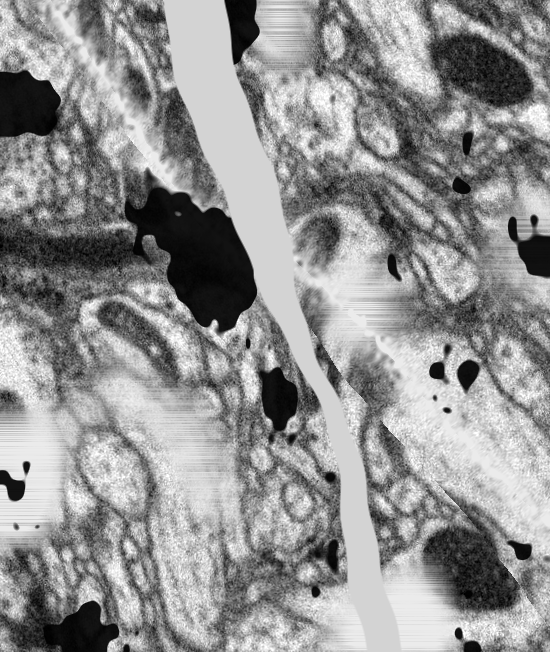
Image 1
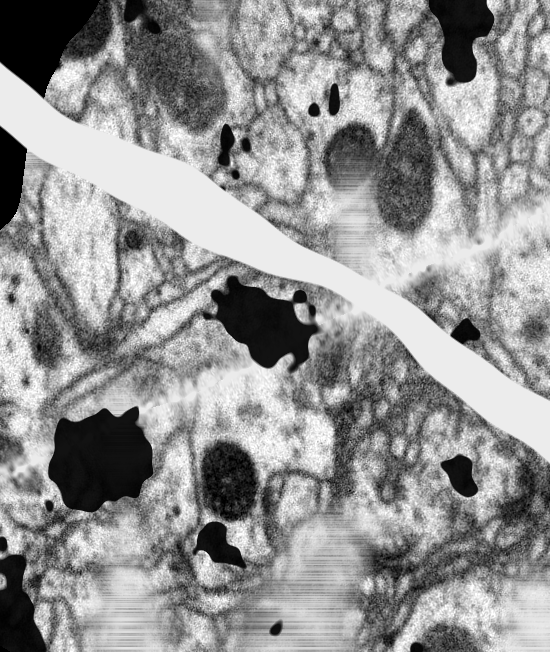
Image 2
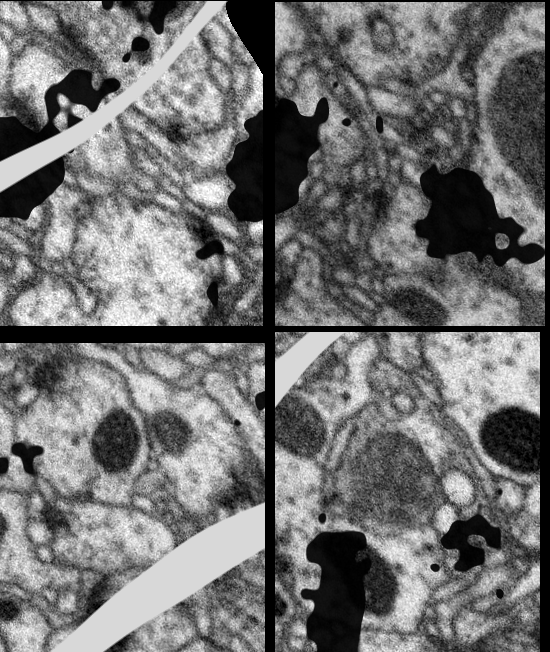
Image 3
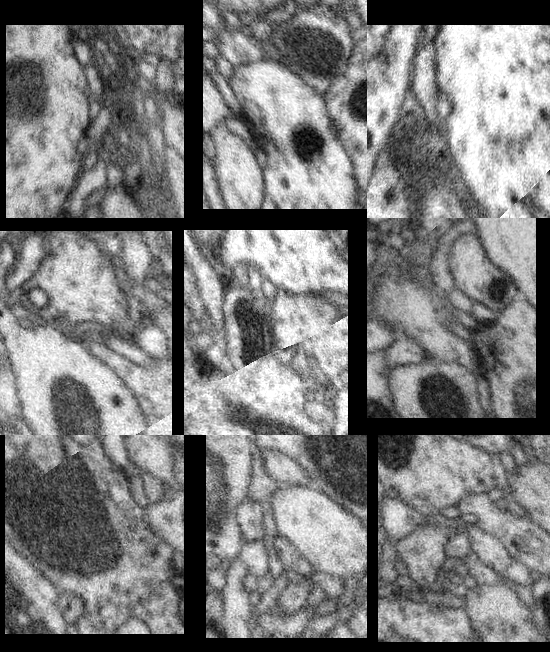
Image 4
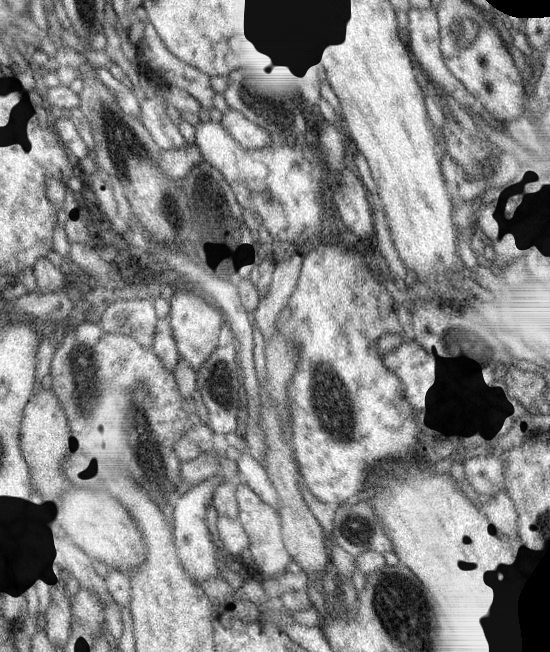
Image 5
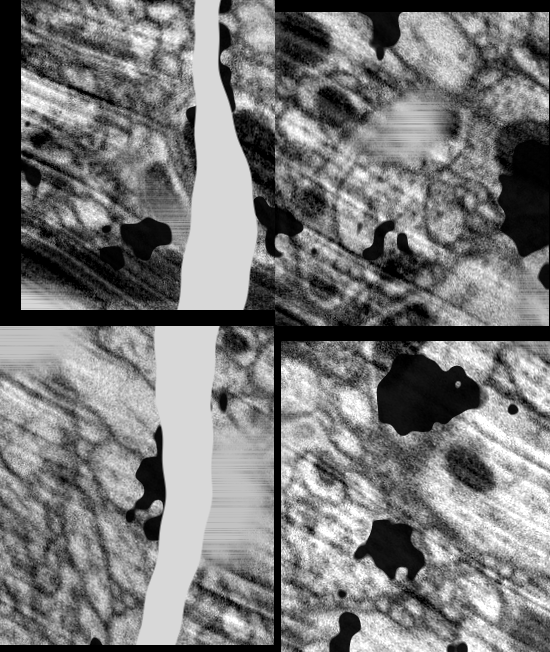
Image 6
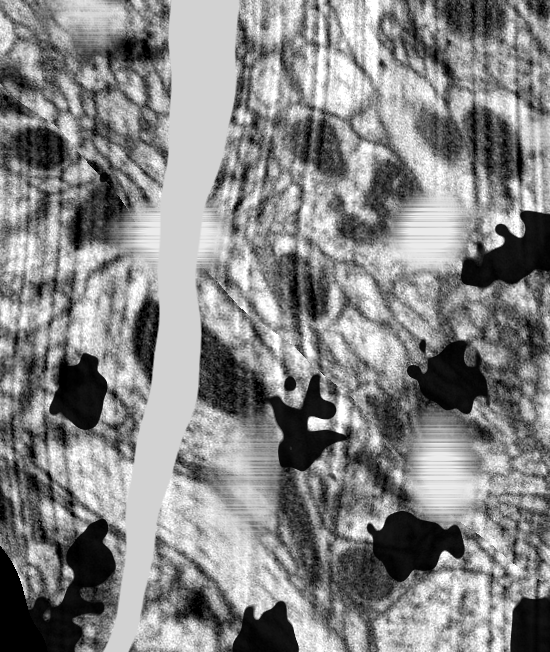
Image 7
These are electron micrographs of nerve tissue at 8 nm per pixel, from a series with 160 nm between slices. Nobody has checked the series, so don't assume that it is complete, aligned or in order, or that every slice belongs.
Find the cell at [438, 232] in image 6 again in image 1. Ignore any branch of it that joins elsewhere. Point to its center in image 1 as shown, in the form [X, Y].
[375, 127]

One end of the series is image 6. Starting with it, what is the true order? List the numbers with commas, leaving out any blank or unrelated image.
6, 1, 5, 7, 4, 2, 3

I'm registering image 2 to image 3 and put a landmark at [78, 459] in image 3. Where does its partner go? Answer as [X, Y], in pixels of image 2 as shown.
[315, 128]

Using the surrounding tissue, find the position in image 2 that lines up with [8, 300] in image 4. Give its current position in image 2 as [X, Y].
[519, 484]

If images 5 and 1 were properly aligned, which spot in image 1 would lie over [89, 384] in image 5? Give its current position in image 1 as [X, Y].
[123, 348]

